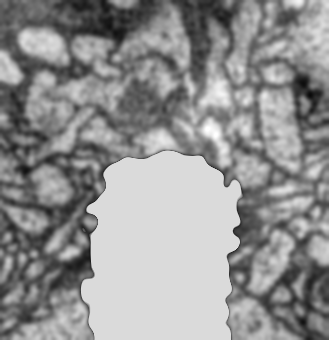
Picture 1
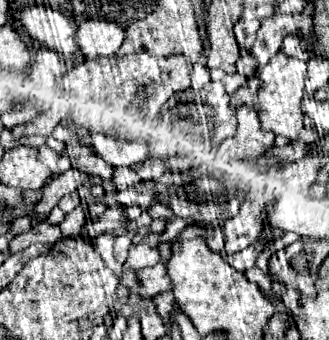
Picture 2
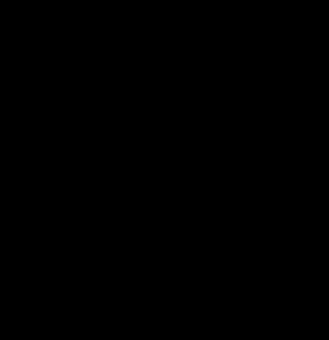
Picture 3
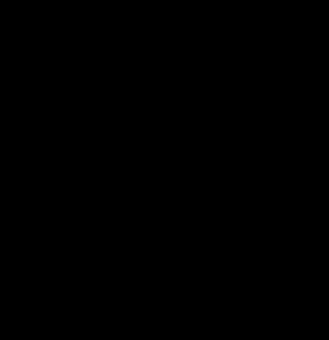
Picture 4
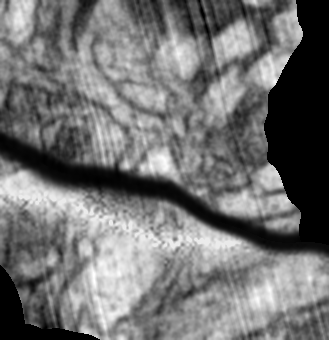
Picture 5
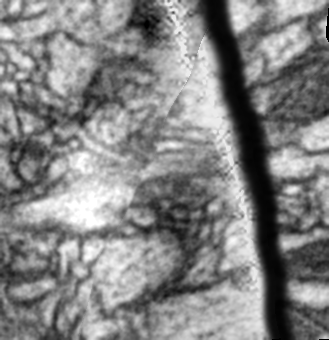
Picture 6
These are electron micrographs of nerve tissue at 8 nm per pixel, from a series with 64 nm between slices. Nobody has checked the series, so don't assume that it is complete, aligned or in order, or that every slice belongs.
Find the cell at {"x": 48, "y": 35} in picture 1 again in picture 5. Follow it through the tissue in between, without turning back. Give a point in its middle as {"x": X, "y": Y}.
{"x": 237, "y": 41}

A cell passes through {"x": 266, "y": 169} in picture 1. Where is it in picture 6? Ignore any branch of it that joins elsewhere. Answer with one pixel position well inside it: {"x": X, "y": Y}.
{"x": 110, "y": 125}

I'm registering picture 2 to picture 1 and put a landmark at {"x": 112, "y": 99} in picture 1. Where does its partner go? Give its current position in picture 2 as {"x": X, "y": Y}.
{"x": 116, "y": 96}

